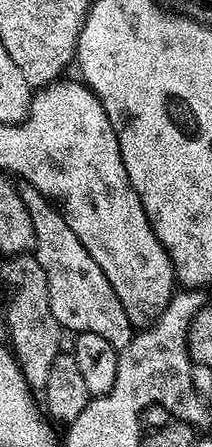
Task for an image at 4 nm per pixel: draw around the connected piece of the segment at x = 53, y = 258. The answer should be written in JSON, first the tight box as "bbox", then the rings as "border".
{"bbox":[19,184,134,351],"border":[[[27,184],[19,189],[26,212],[30,212],[30,220],[34,224],[34,256],[38,264],[42,264],[42,272],[46,272],[50,312],[54,312],[54,320],[58,320],[65,331],[72,330],[76,334],[94,332],[97,336],[103,336],[105,340],[110,340],[116,351],[126,348],[132,339],[134,327],[126,316],[126,308],[122,308],[122,300],[118,300],[118,292],[110,288],[106,272],[94,264],[94,256],[82,248],[82,240],[74,236],[70,224],[66,224],[63,214],[49,202],[48,197]]]}

